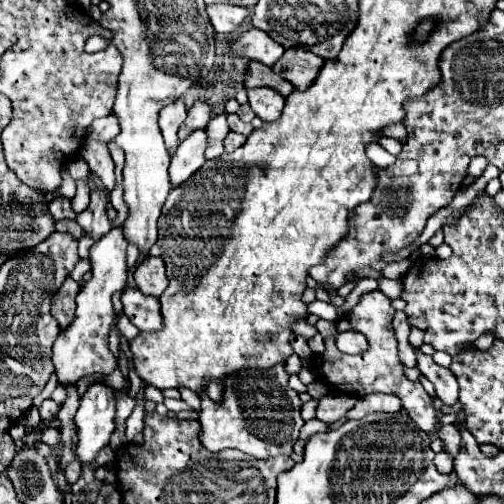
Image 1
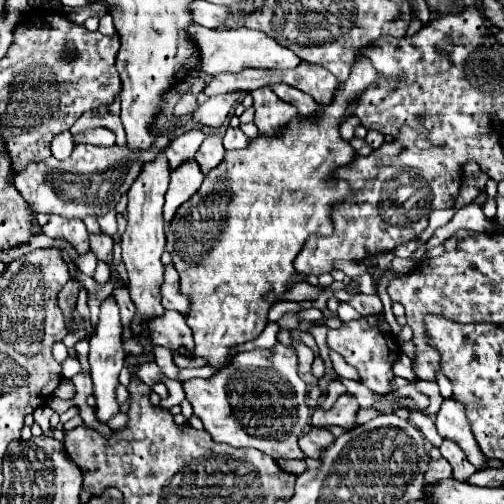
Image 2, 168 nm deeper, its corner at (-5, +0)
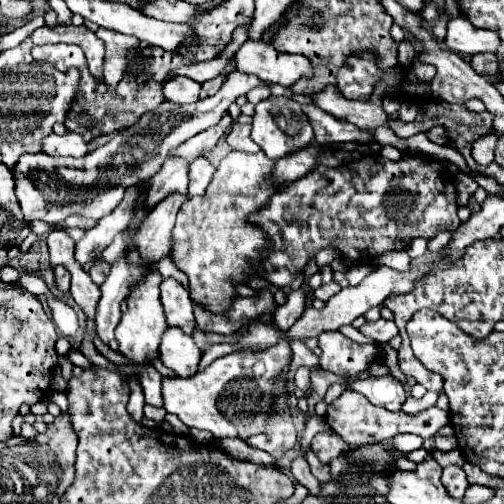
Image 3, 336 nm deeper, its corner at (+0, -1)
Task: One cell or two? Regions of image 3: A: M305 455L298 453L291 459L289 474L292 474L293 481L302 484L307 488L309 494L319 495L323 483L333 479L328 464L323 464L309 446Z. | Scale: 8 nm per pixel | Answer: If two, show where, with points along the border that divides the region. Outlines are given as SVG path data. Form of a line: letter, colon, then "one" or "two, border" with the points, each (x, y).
A: two, border (305, 455), (304, 458), (308, 464), (308, 469), (321, 484)

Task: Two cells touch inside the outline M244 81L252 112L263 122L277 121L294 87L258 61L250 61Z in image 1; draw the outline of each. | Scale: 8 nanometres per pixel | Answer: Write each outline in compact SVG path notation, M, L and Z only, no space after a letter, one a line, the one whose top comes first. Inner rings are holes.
M250 61L244 81L246 88L271 88L285 100L294 92L294 87L287 80L283 80L283 77L276 75L272 68L267 68L258 61Z
M263 87L248 88L247 93L248 104L261 121L275 122L282 115L286 100L275 90Z

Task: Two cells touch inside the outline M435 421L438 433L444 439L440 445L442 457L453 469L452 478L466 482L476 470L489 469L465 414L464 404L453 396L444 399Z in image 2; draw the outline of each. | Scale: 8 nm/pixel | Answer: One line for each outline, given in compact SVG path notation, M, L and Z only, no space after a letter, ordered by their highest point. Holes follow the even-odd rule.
M453 396L448 397L444 399L437 415L435 425L441 437L455 441L476 470L489 469L487 464L489 459L481 452L476 438L473 437L464 404Z
M444 439L439 450L442 452L442 457L448 460L449 465L451 465L453 469L452 478L457 481L466 482L467 477L472 476L476 471L475 467L468 462L462 448L457 446L455 441Z

